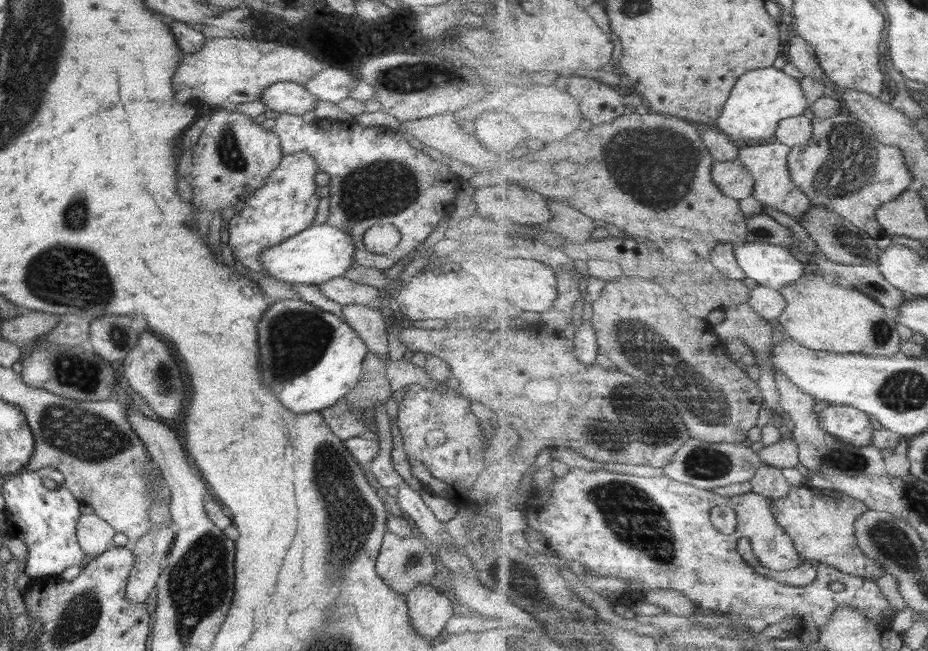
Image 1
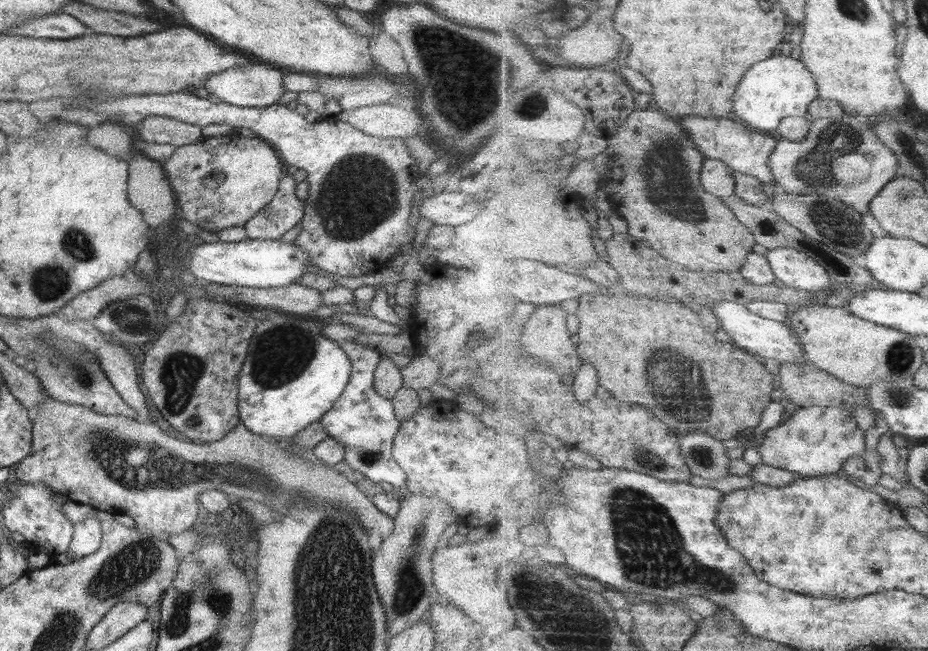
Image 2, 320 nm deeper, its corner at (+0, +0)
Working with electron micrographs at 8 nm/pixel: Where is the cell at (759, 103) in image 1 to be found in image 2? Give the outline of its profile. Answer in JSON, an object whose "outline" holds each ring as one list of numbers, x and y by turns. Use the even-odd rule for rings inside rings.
{"outline":[[776,54,745,73,735,96,735,114,737,120,753,129,778,131,785,118,808,117,809,107,819,96,816,78,802,60]]}

